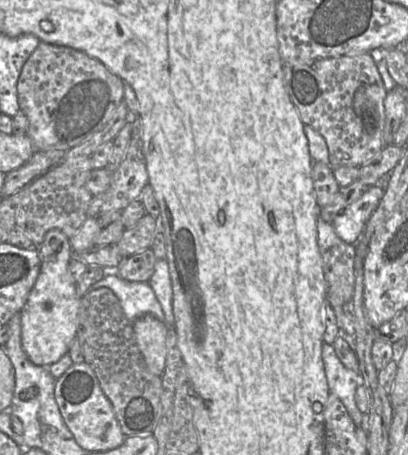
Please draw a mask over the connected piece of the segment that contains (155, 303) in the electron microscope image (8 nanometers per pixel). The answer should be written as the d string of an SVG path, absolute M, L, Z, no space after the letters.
M117 272L107 273L94 283L91 289L109 288L118 297L122 310L130 322L144 315L152 315L164 322L162 307L148 282L130 282L122 279Z

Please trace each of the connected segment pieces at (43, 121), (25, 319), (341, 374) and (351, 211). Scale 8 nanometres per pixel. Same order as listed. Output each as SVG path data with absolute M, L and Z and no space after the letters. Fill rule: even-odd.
M41 42L25 62L17 82L17 97L21 111L28 120L27 134L34 152L70 149L100 132L113 118L124 101L124 81L111 73L100 61L67 46Z
M51 229L45 235L41 245L37 247L40 258L40 271L30 291L26 303L19 313L21 322L21 345L29 360L37 366L49 366L68 353L71 342L76 338L77 315L80 296L77 283L69 272L69 262L73 255L70 239L59 229Z
M325 342L322 345L322 360L330 392L340 399L353 422L362 427L363 413L355 403L355 391L364 384L362 375L346 368L333 347Z
M382 185L371 186L339 214L331 223L338 237L346 243L355 245L383 195Z

